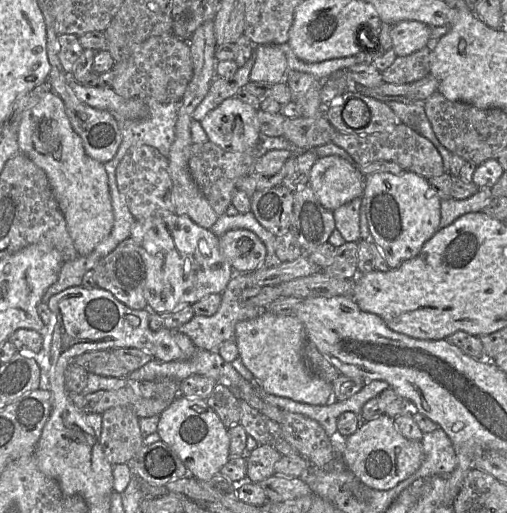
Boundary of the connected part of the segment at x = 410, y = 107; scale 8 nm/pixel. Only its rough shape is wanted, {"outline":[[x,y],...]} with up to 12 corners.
{"outline":[[424,101],[386,103],[399,122],[433,143],[450,169],[453,154],[440,143],[425,113]]}

